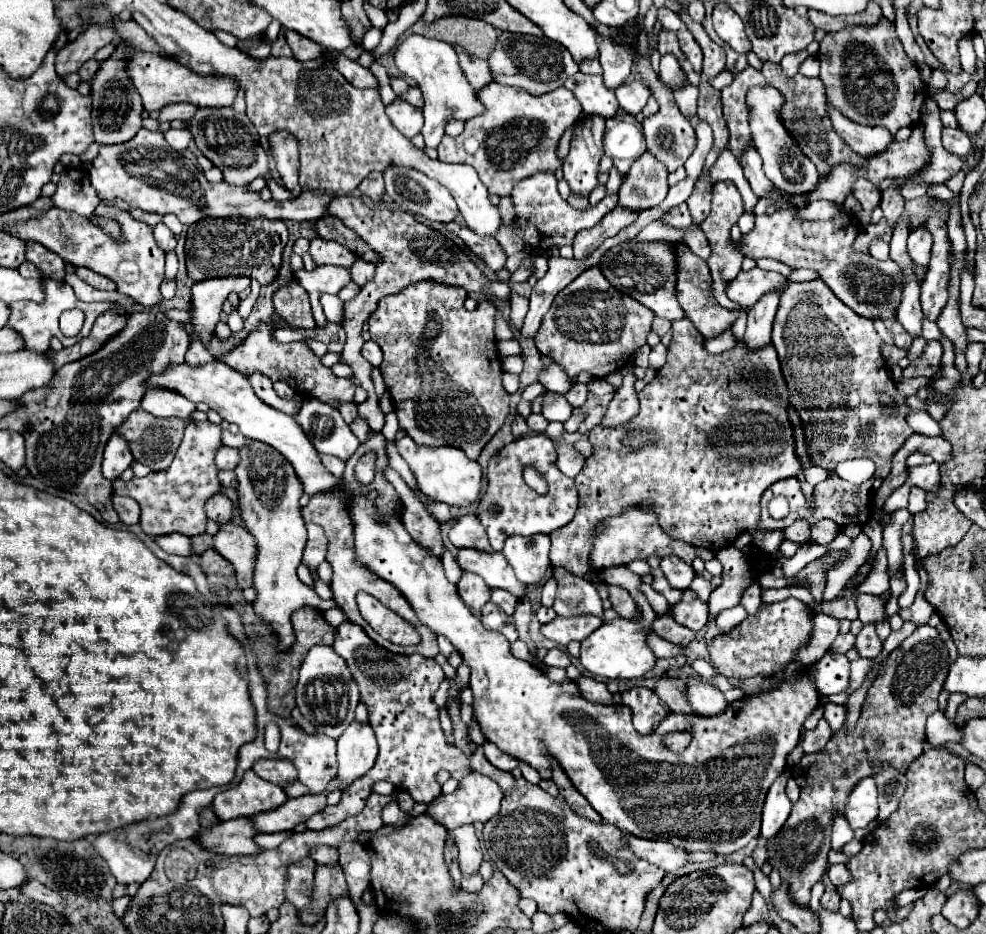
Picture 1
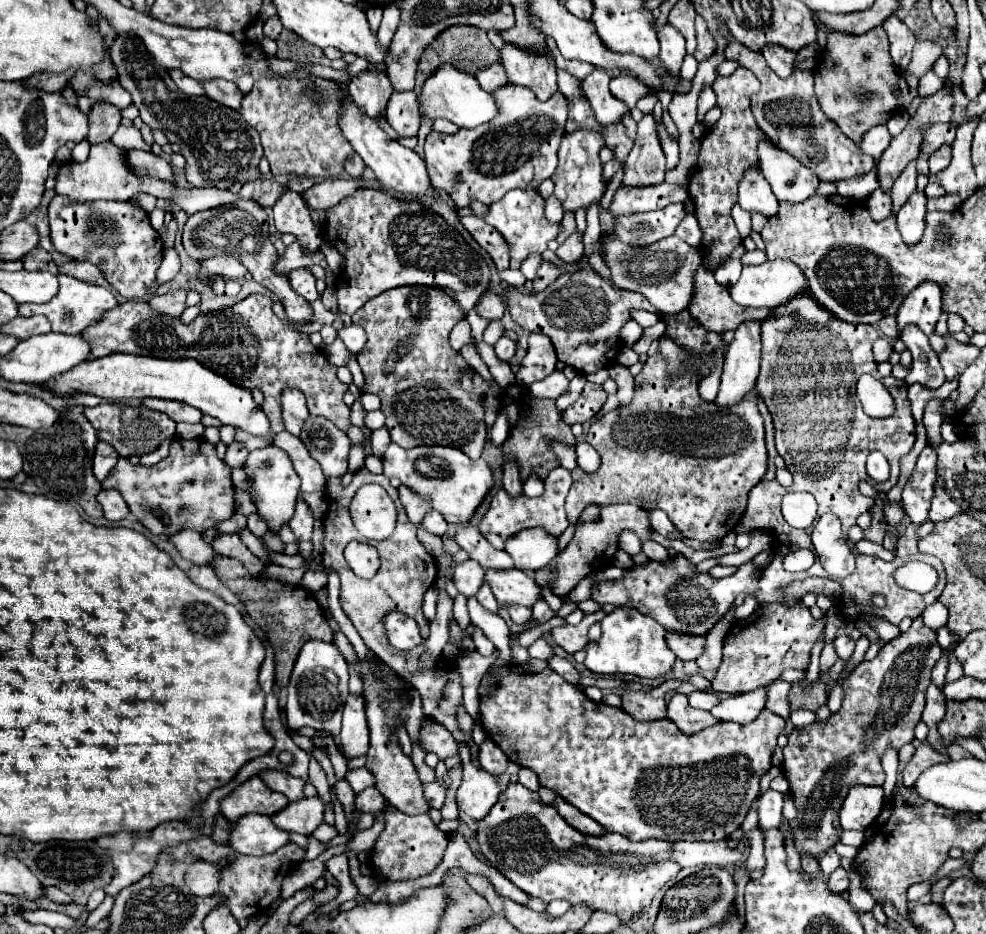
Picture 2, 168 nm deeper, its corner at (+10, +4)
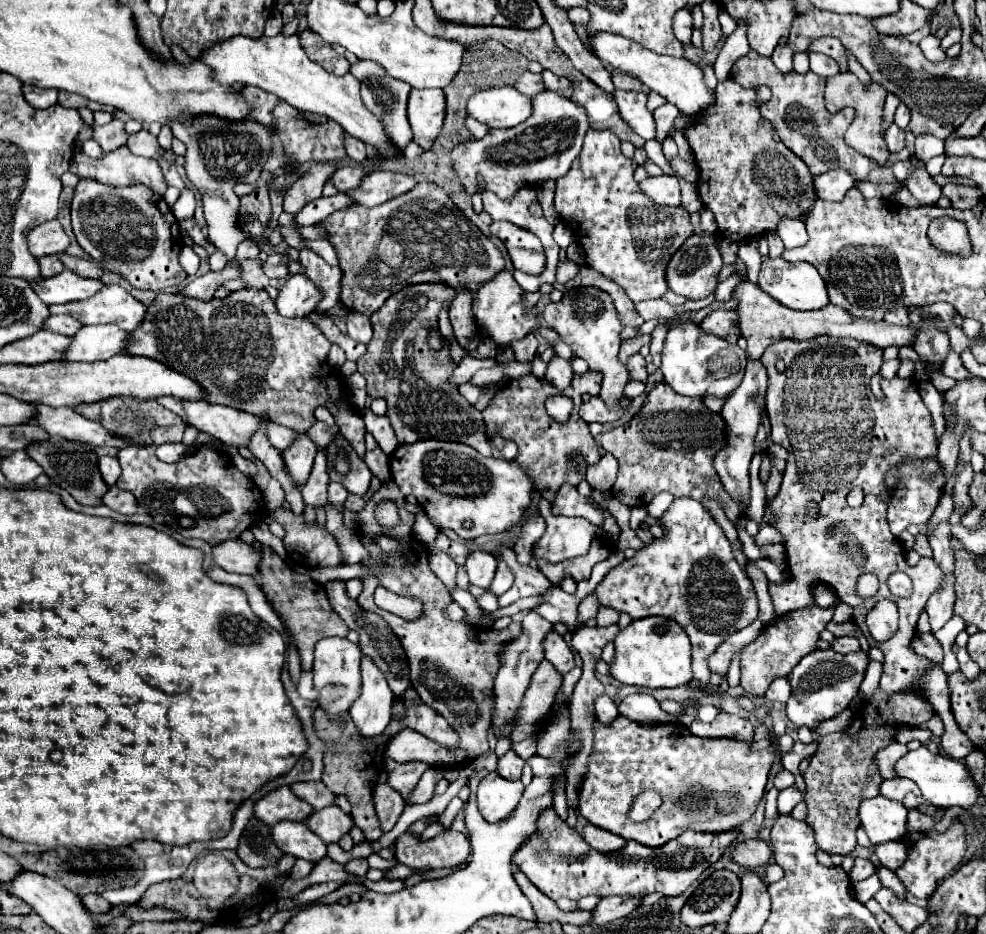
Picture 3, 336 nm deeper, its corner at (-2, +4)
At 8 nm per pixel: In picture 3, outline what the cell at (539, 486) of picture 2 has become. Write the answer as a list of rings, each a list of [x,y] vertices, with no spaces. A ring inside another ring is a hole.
[[[544,497],[538,501],[538,511],[546,521],[544,535],[534,543],[532,557],[560,563],[588,553],[592,539],[602,535],[602,529],[582,517],[555,516]]]

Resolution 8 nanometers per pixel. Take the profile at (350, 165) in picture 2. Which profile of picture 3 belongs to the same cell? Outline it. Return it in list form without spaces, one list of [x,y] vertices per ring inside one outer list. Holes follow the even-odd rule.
[[[346,133],[346,141],[344,141],[344,145],[346,145],[346,153],[348,153],[350,161],[362,165],[364,159],[366,159],[366,145],[364,145],[362,141],[358,141],[356,137],[348,135],[348,133]]]

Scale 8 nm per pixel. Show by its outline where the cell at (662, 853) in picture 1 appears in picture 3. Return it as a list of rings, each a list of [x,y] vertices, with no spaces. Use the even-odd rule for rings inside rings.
[[[758,839],[736,841],[736,847],[732,847],[732,853],[730,853],[730,861],[740,865],[746,871],[754,871],[754,869],[766,865],[770,861],[770,857],[772,857],[770,847]]]

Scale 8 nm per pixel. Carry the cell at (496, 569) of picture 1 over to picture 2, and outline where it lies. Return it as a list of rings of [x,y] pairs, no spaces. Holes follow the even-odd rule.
[[[488,569],[486,581],[490,583],[500,607],[506,607],[506,605],[532,607],[536,605],[536,601],[544,599],[542,587],[520,569],[512,569],[512,571]]]

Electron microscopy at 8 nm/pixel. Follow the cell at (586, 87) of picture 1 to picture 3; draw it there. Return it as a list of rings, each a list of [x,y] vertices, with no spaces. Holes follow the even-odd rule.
[[[614,89],[612,97],[618,105],[622,121],[628,123],[632,131],[644,139],[654,139],[654,119],[652,113],[646,109],[646,95],[642,91],[634,93]]]

